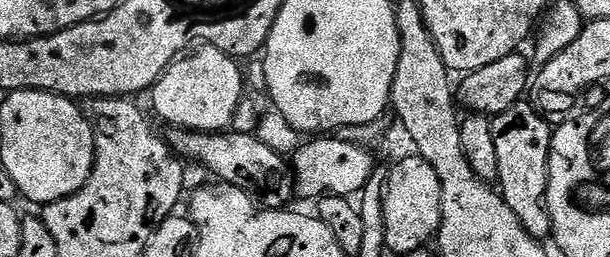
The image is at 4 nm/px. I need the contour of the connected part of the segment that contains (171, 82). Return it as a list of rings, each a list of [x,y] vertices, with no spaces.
[[[198,47],[179,57],[168,66],[152,90],[154,109],[158,112],[159,119],[174,125],[170,127],[175,130],[189,129],[191,133],[221,133],[229,130],[234,124],[238,105],[244,100],[242,73],[238,70],[238,65],[239,62],[230,54],[209,47]]]

